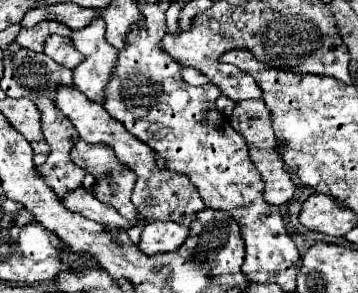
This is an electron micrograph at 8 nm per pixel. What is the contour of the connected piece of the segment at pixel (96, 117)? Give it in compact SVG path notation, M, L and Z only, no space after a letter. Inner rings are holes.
M59 88L53 102L73 122L81 140L91 142L91 144L99 142L99 144L111 146L115 156L119 158L119 162L129 166L135 172L137 182L135 182L131 196L135 196L133 204L135 204L137 212L145 218L145 222L171 220L171 222L189 226L197 218L197 212L201 212L205 208L205 204L203 204L199 192L195 190L195 186L191 184L191 180L185 174L161 170L159 164L155 164L157 154L147 144L143 144L139 138L135 138L131 132L127 132L127 128L119 120L111 118L109 112L101 104L87 100L87 96L83 96L75 88Z

